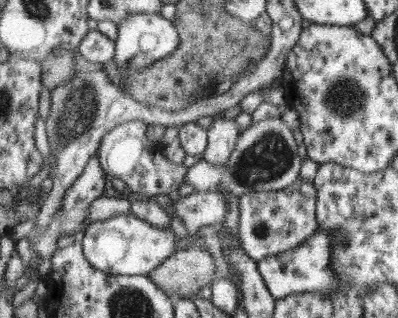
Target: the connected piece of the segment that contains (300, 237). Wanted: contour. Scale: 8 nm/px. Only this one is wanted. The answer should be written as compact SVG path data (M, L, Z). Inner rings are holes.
M301 177L289 187L281 190L252 191L239 196L239 239L245 253L253 261L266 256L279 255L305 243L317 229L317 189L314 183L307 183Z

